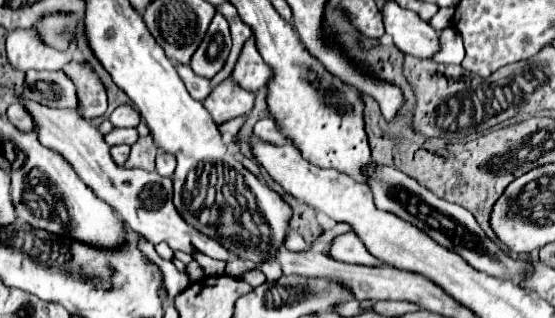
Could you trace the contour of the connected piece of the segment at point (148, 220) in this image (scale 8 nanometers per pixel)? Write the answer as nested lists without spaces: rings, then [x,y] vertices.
[[[24,103],[24,105],[28,107],[28,111],[32,111],[32,115],[36,115],[36,125],[38,125],[36,133],[40,135],[40,143],[64,155],[64,159],[68,159],[68,163],[74,167],[78,177],[88,187],[92,187],[102,201],[112,205],[132,231],[142,233],[154,245],[160,241],[166,241],[174,251],[192,253],[194,249],[198,249],[204,255],[220,261],[230,261],[236,257],[216,239],[190,227],[180,217],[180,213],[172,203],[170,177],[162,177],[158,173],[148,173],[142,169],[118,167],[110,157],[110,147],[102,141],[102,133],[96,127],[92,127],[90,121],[80,119],[80,113],[76,109],[48,109],[36,103]]]

